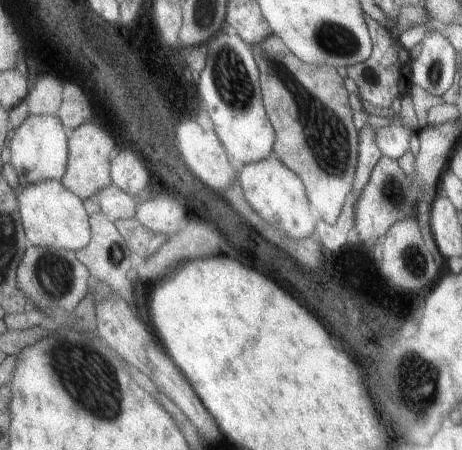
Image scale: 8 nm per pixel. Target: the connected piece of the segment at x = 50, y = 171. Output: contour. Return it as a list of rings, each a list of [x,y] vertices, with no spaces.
[[[29,116],[21,128],[13,130],[9,148],[13,154],[11,164],[15,166],[15,170],[19,170],[19,178],[25,190],[47,180],[63,182],[63,178],[67,176],[71,162],[71,132],[59,116]]]

